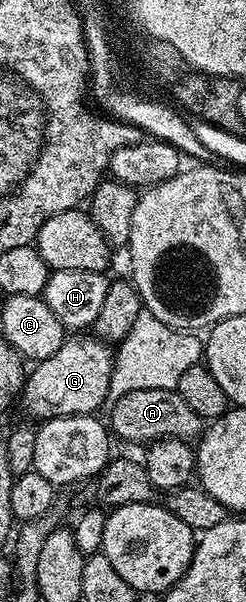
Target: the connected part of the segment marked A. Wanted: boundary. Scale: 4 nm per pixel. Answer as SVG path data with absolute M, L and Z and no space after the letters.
M159 388L158 390L130 390L130 394L122 394L111 401L112 420L110 428L124 440L132 444L147 446L154 440L187 440L195 441L202 432L202 421L175 390Z

